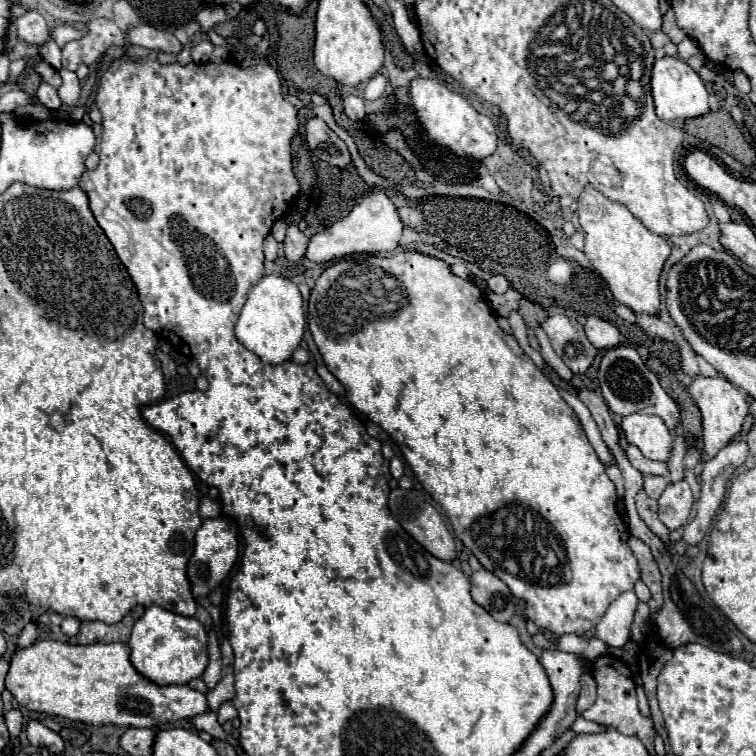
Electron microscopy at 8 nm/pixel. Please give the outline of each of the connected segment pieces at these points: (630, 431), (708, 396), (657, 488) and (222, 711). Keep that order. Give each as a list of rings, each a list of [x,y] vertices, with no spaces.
[[[634,413],[622,419],[620,431],[630,445],[636,445],[644,457],[654,461],[666,461],[670,457],[672,437],[664,421],[656,415]]]
[[[696,377],[692,381],[692,385],[688,387],[692,399],[696,401],[700,413],[702,413],[702,429],[704,429],[704,435],[702,435],[702,441],[704,441],[704,447],[700,451],[700,463],[706,463],[708,459],[712,459],[712,455],[716,455],[722,447],[726,447],[742,429],[744,425],[744,419],[748,415],[748,403],[746,403],[746,393],[738,387],[734,387],[728,379],[724,377],[716,377],[716,379],[710,379],[710,377]]]
[[[644,477],[644,489],[652,499],[658,499],[664,491],[664,487],[668,485],[666,477]]]
[[[224,703],[224,705],[220,705],[220,709],[218,709],[218,722],[223,725],[226,721],[230,721],[230,719],[234,719],[234,717],[238,717],[238,713],[236,713],[236,709],[234,709],[234,705],[232,703]]]

